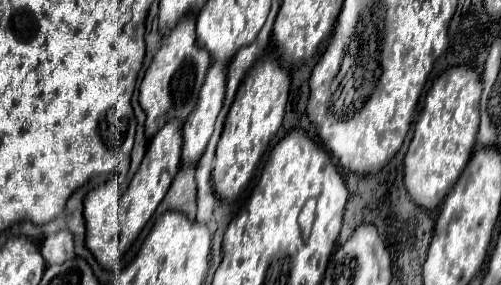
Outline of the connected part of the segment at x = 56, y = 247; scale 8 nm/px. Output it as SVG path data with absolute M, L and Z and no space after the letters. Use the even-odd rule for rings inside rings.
M60 231L60 233L48 235L40 243L40 253L42 253L46 265L62 265L68 259L74 259L76 253L74 253L72 235L68 231Z

